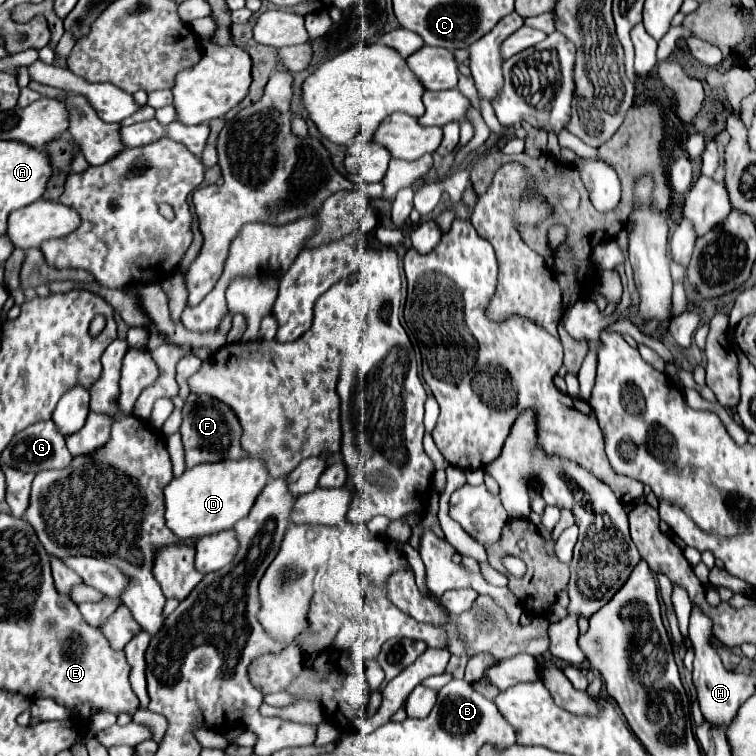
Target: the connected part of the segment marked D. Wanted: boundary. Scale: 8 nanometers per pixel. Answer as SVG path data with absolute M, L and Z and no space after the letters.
M246 456L240 460L222 460L222 462L206 462L198 464L192 470L186 470L180 478L174 478L164 488L164 500L166 500L166 526L178 536L178 538L200 538L206 534L214 534L218 530L232 528L240 518L244 518L250 512L250 506L254 506L256 496L260 494L262 486L268 482L268 470L266 462L260 456Z

